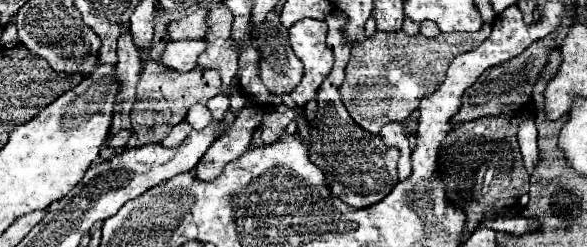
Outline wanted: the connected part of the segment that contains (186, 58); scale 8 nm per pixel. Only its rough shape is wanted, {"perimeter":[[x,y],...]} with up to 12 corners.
{"perimeter":[[182,39],[166,45],[162,65],[176,71],[196,67],[204,39]]}

